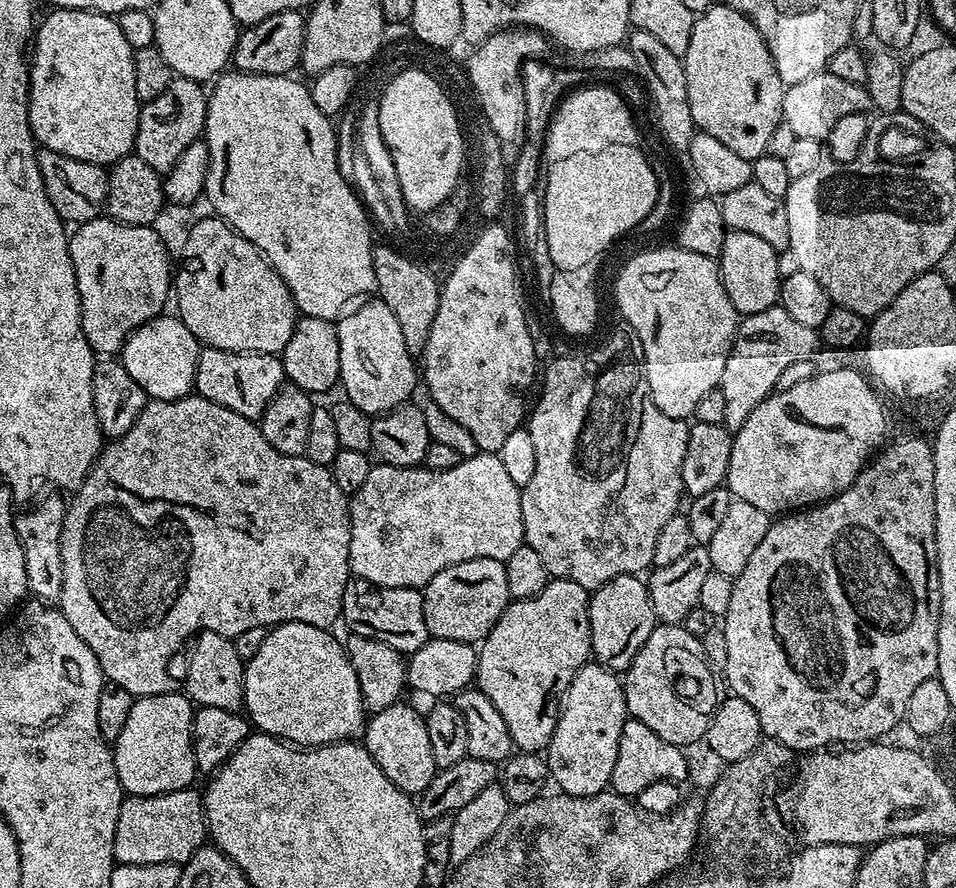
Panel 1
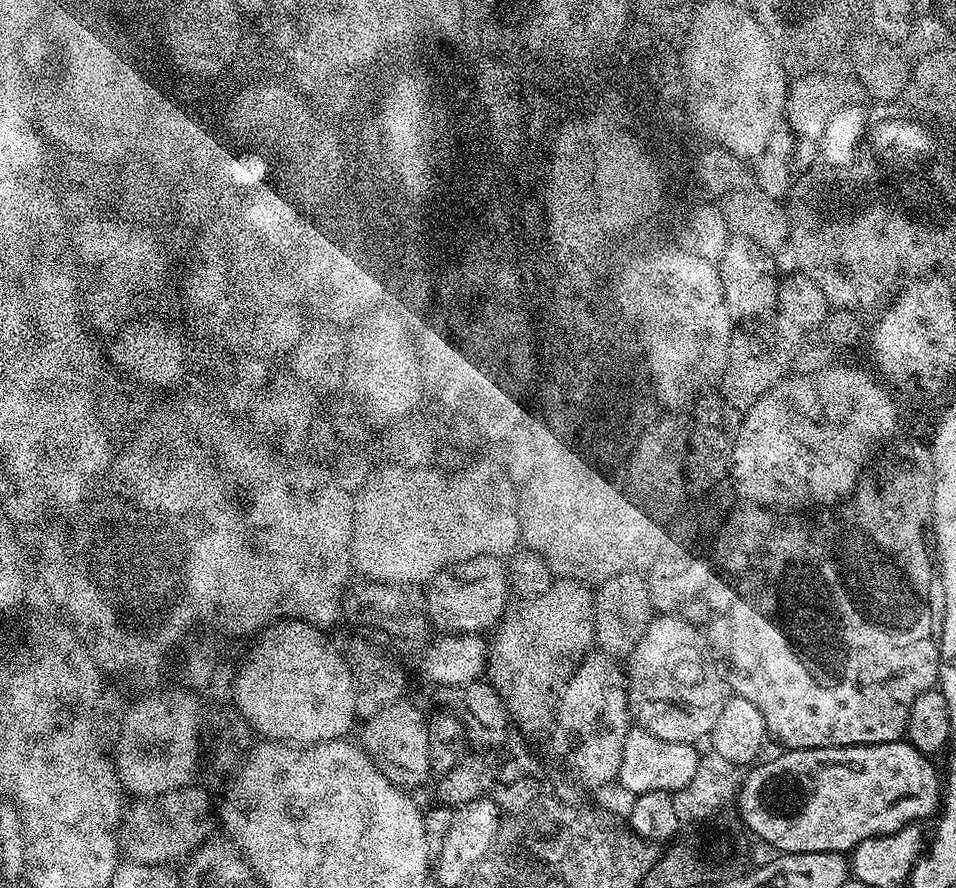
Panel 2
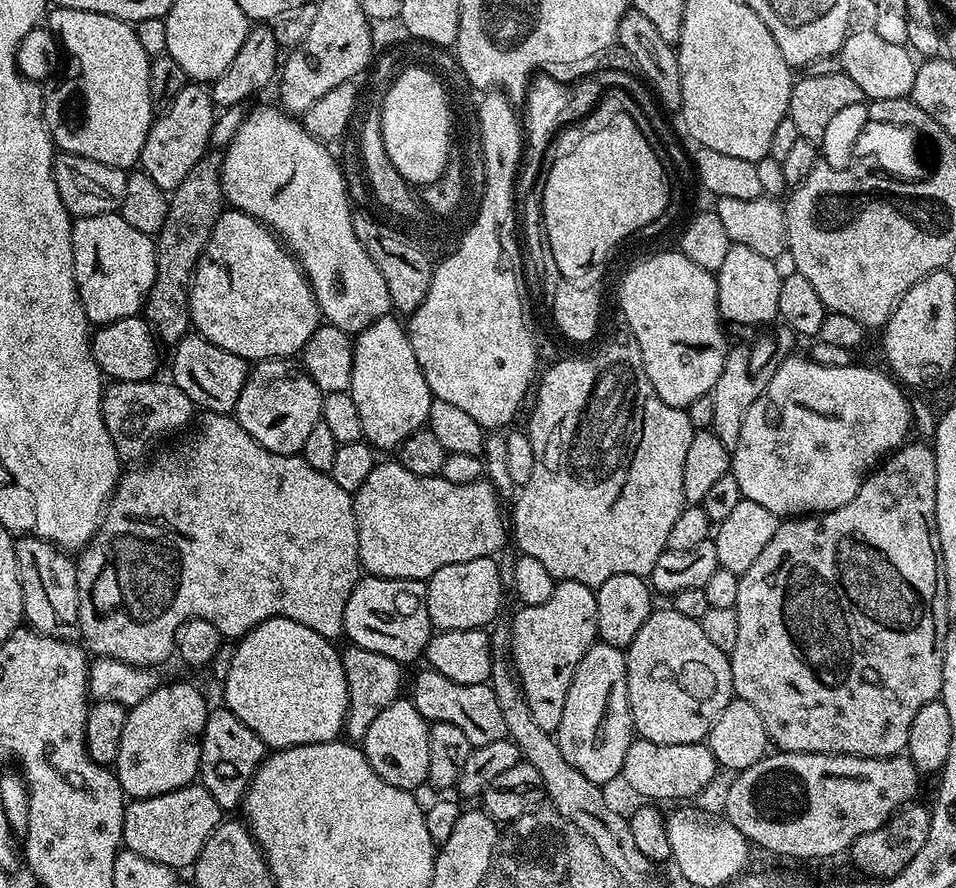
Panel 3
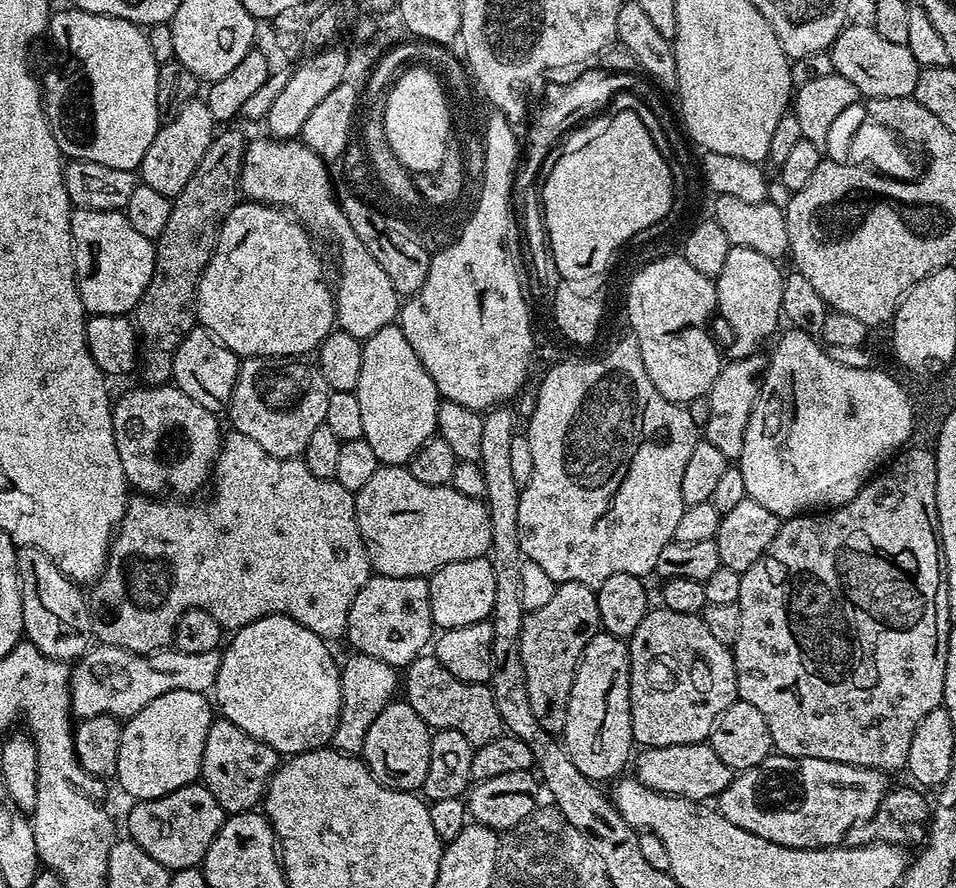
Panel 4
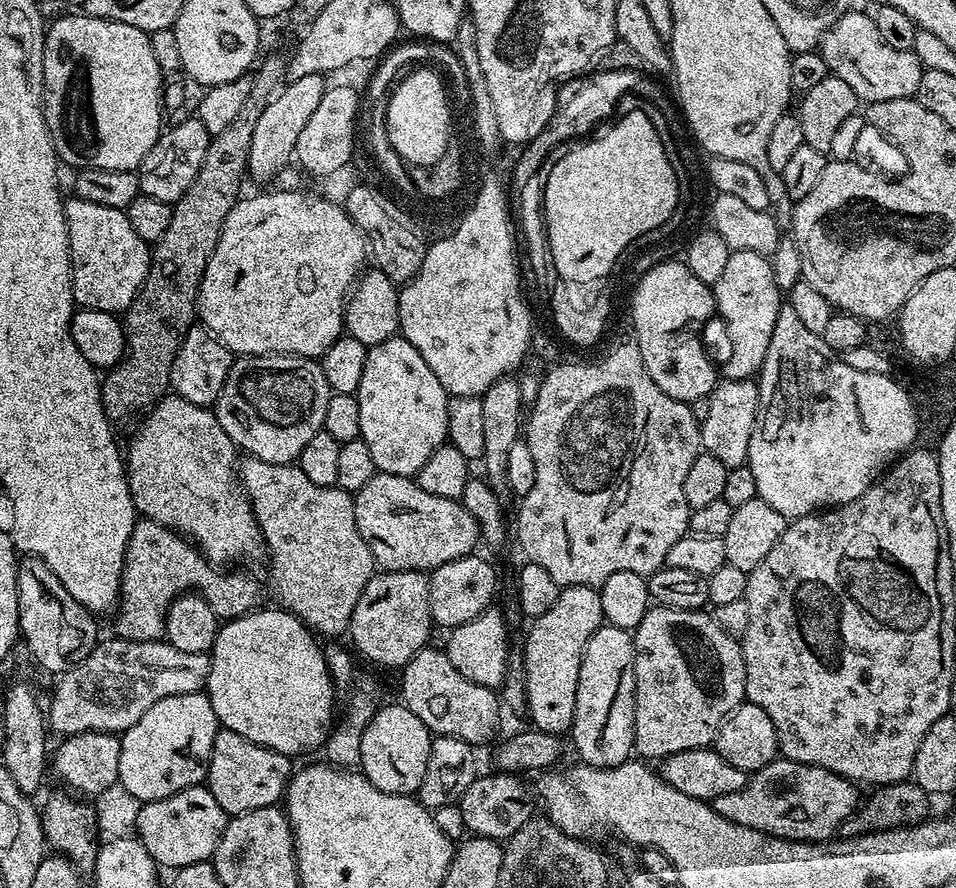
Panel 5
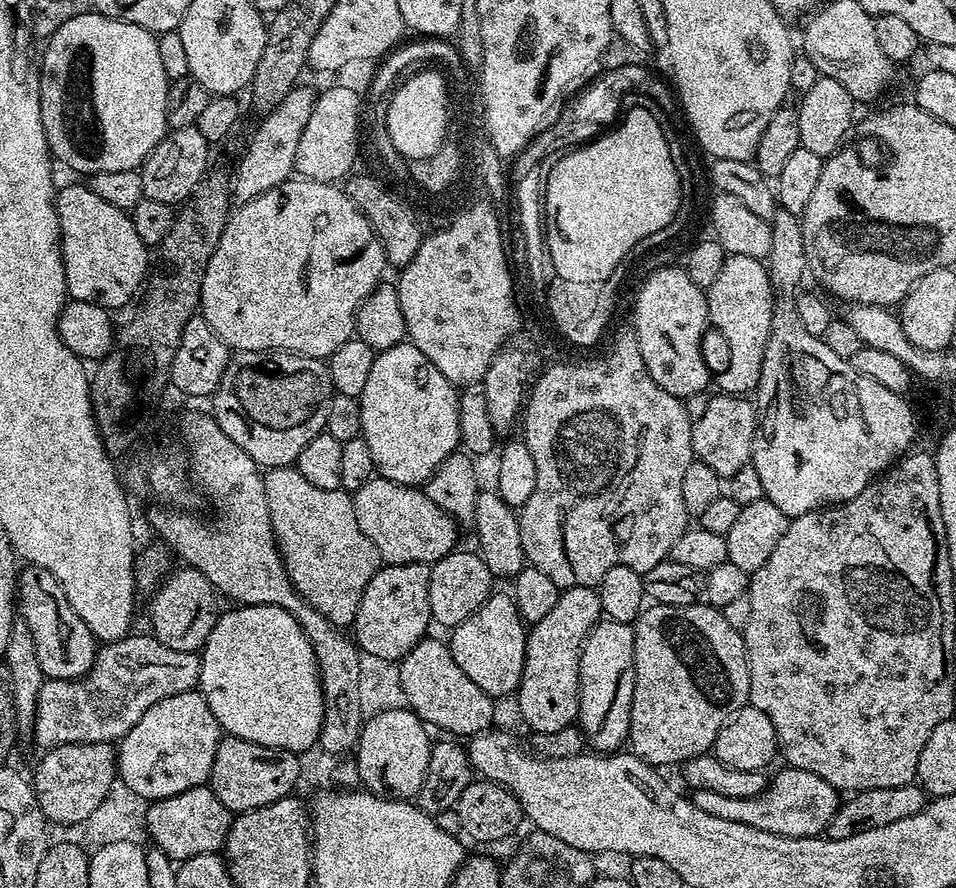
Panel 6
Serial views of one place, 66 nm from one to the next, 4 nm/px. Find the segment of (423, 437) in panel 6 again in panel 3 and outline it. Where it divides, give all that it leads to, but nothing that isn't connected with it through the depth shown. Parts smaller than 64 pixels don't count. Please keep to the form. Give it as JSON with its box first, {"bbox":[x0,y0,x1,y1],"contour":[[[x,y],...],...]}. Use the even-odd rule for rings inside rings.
{"bbox":[350,314,434,450],"contour":[[[392,314],[378,318],[366,330],[355,333],[352,346],[354,370],[350,391],[362,418],[363,439],[376,450],[399,449],[404,441],[421,431],[427,425],[434,399],[430,386],[426,386],[422,366],[414,358],[407,327],[395,318]]]}

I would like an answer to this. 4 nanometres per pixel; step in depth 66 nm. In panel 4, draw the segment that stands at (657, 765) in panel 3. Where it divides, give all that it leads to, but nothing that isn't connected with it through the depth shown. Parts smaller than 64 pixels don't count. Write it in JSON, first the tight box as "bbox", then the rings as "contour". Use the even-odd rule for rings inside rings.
{"bbox":[634,744,734,802],"contour":[[[683,744],[682,746],[658,746],[657,748],[645,748],[637,755],[634,760],[634,768],[636,764],[635,779],[641,780],[650,790],[661,792],[667,796],[681,796],[687,800],[699,800],[708,802],[719,797],[722,790],[726,790],[726,786],[730,786],[730,782],[734,779],[734,773],[730,766],[726,766],[726,762],[722,762],[722,758],[718,758],[718,754],[714,754],[714,750],[709,744]]]}

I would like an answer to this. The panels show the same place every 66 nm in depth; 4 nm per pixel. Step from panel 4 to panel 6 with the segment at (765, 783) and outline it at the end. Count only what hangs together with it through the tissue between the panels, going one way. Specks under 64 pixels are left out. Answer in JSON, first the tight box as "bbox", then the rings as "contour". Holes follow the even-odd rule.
{"bbox":[690,766,842,838],"contour":[[[787,766],[781,769],[776,777],[773,775],[769,779],[767,788],[750,798],[725,798],[723,794],[714,794],[710,790],[695,790],[690,798],[698,810],[706,810],[706,814],[714,814],[714,818],[722,818],[725,822],[742,822],[742,826],[754,826],[754,830],[766,830],[790,838],[820,836],[842,803],[841,793],[830,786],[826,778],[810,774],[810,770]]]}

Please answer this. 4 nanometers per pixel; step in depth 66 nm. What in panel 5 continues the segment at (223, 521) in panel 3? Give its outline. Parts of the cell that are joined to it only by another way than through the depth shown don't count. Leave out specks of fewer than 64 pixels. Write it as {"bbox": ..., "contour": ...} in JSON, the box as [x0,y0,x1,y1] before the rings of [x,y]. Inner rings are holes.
{"bbox":[114,458,378,640],"contour":[[[251,458],[245,461],[239,465],[238,475],[264,536],[266,560],[272,563],[268,576],[272,579],[275,603],[297,616],[313,633],[328,636],[324,638],[343,637],[354,614],[354,606],[358,598],[362,598],[362,590],[366,590],[366,582],[370,582],[378,568],[376,559],[370,554],[370,546],[366,546],[362,534],[358,534],[353,493],[337,487],[314,486],[295,463],[275,464]],[[143,518],[137,519],[136,525],[132,527],[132,533],[128,539],[128,545],[126,546],[126,554],[124,555],[124,565],[120,571],[120,599],[114,609],[114,615],[116,615],[116,630],[114,630],[115,635],[122,639],[128,640],[159,640],[164,636],[164,619],[166,614],[170,610],[172,605],[177,598],[185,595],[189,590],[193,593],[199,594],[205,602],[210,606],[210,610],[216,617],[221,621],[232,620],[235,616],[245,616],[250,611],[253,611],[261,603],[260,600],[260,588],[256,585],[256,580],[252,576],[247,576],[244,572],[232,572],[236,570],[225,570],[223,567],[209,564],[208,559],[204,557],[204,553],[192,543],[191,540],[183,537],[180,533],[175,532],[172,528],[167,528],[162,526],[154,520],[145,520]]]}

